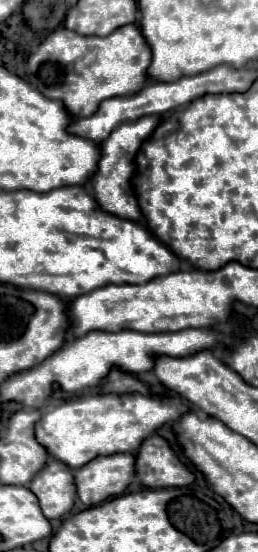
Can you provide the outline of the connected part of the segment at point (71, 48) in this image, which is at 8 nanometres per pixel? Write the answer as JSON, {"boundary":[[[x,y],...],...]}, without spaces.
{"boundary":[[[128,24],[102,38],[80,36],[68,28],[58,28],[28,58],[28,72],[30,84],[46,98],[64,102],[70,116],[84,118],[92,116],[106,98],[136,94],[146,84],[150,58],[152,52],[138,24]]]}

